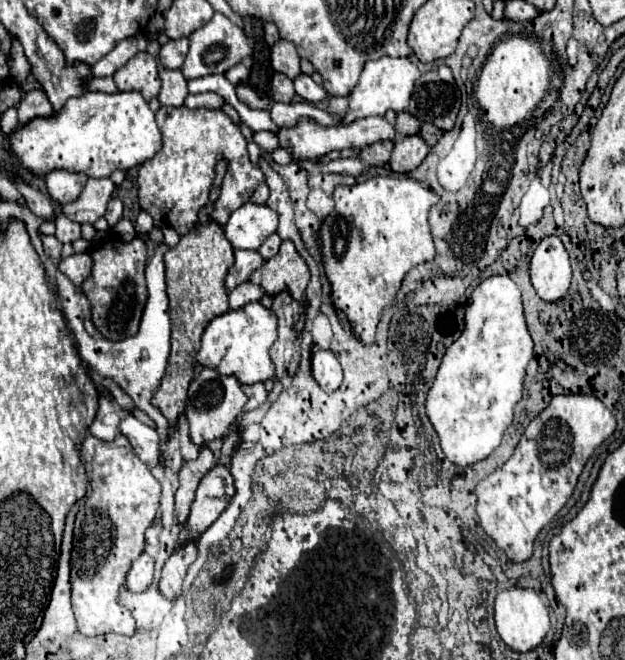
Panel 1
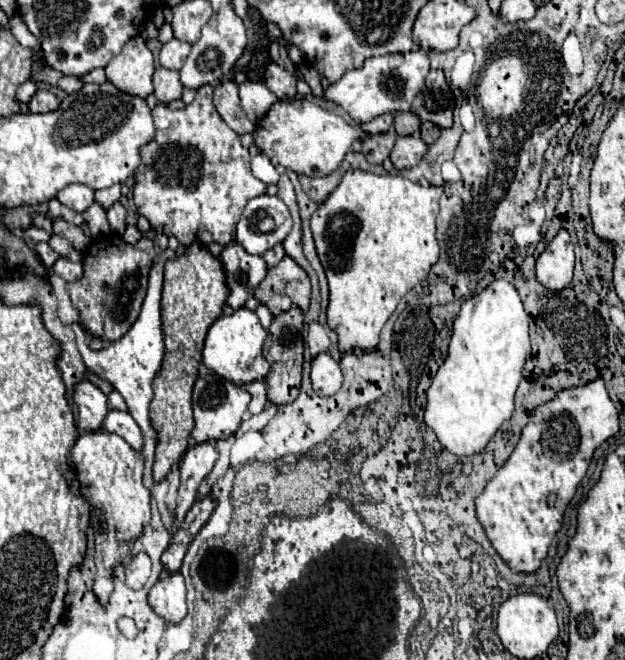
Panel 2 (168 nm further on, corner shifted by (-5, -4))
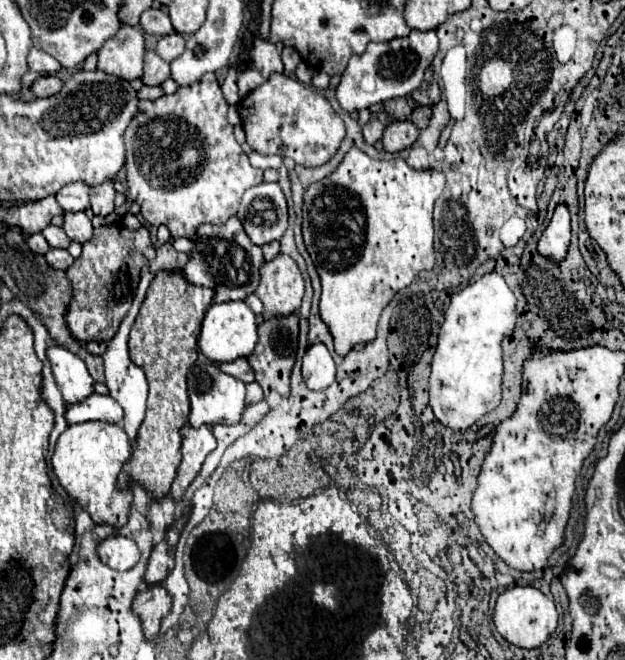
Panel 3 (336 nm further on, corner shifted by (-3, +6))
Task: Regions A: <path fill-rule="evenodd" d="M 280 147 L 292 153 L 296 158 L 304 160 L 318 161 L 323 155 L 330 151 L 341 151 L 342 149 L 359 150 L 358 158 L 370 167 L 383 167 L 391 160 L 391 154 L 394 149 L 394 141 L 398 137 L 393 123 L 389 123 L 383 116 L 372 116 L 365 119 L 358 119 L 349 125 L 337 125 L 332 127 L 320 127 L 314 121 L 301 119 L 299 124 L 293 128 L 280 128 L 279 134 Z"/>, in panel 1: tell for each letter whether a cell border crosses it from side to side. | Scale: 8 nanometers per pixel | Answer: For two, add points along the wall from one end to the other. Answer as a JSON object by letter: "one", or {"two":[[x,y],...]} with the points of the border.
{"A":{"two":[[393,142],[391,140],[380,140],[368,144],[359,150]]}}

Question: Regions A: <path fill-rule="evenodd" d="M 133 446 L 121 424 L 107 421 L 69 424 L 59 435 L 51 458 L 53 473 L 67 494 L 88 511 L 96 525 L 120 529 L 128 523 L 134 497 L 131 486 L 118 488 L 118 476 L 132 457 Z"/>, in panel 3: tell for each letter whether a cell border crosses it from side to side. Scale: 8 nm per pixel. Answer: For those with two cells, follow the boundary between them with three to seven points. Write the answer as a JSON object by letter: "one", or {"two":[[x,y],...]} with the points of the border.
{"A":"one"}

